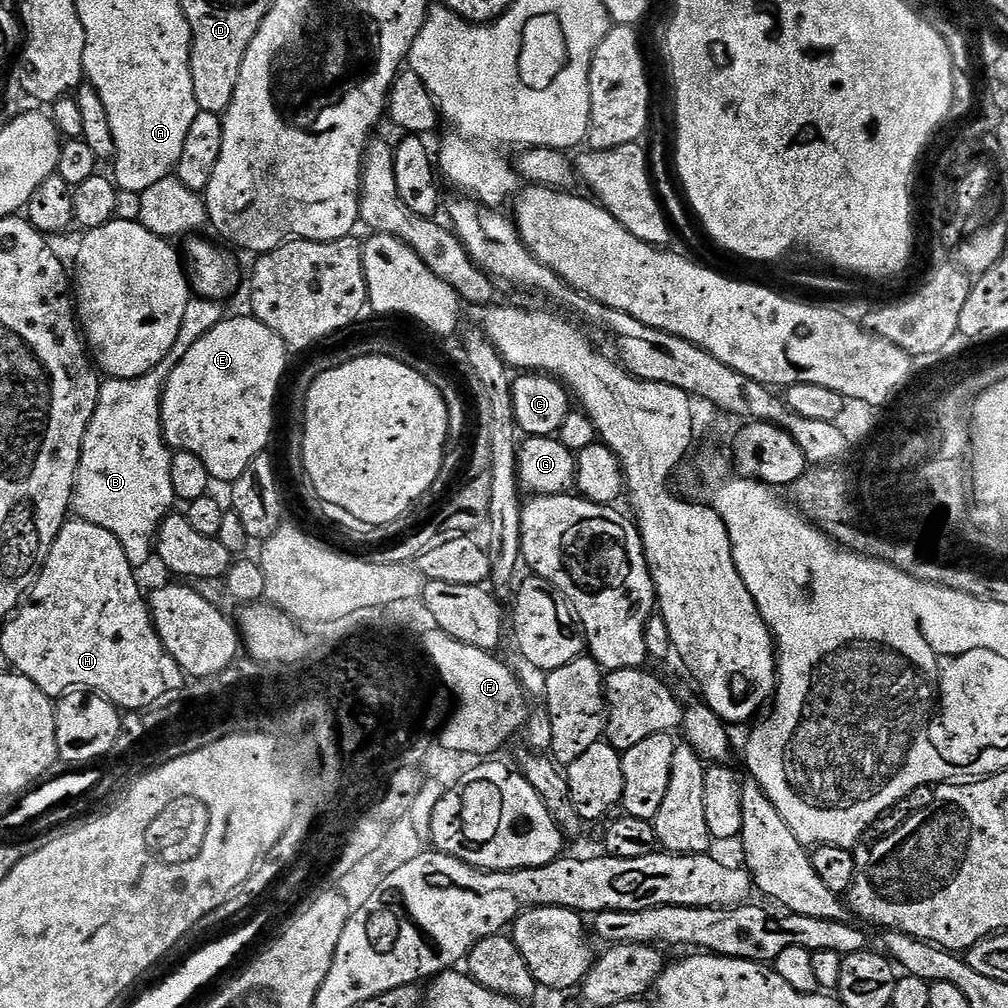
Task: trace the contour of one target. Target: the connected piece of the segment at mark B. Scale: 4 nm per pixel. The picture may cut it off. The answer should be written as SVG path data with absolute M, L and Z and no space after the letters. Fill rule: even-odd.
M199 298L189 299L188 305L186 306L186 314L182 314L182 326L178 330L178 339L174 341L174 346L170 350L170 354L166 354L166 358L162 358L162 362L159 364L158 367L156 367L154 370L150 370L146 374L142 374L138 378L130 378L129 380L114 380L108 378L105 379L100 385L100 393L98 394L98 402L96 403L96 409L94 410L94 414L90 418L90 426L86 430L86 438L82 442L82 454L80 455L80 465L78 466L78 470L76 471L76 485L74 486L74 490L72 491L71 511L75 513L75 515L79 517L79 519L85 520L86 522L92 522L94 526L102 526L102 530L110 530L110 534L114 534L114 538L118 538L118 542L122 546L122 550L126 550L126 558L132 563L133 569L136 570L140 570L140 567L142 567L148 559L153 559L154 541L156 538L156 533L160 530L160 521L166 519L167 516L169 516L169 514L173 511L172 504L175 505L177 503L176 495L174 494L174 485L170 483L170 462L172 461L172 452L170 451L168 444L164 440L164 425L160 422L160 402L164 398L164 388L168 384L168 379L170 378L172 370L178 366L178 362L182 362L182 358L186 358L186 354L190 350L190 346L194 346L194 342L198 342L198 338L204 337L205 334L210 334L210 330L214 330L214 326L218 326L218 322L222 319L225 319L226 311L224 312L224 308L222 305L224 304L214 300L205 300Z

